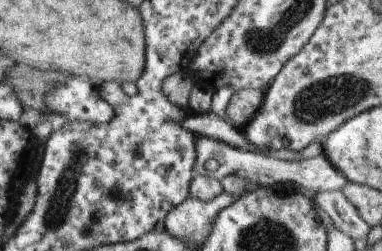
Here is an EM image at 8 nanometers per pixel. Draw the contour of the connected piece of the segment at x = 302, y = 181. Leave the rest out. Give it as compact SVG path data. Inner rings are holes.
M198 137L196 142L196 159L194 159L194 170L197 174L209 176L220 181L226 175L238 175L242 179L261 184L262 187L278 188L284 182L291 182L300 187L312 189L314 193L325 191L342 191L343 185L348 182L340 173L332 167L329 159L322 154L313 158L300 161L287 161L264 156L256 152L235 148L230 144L209 137Z

